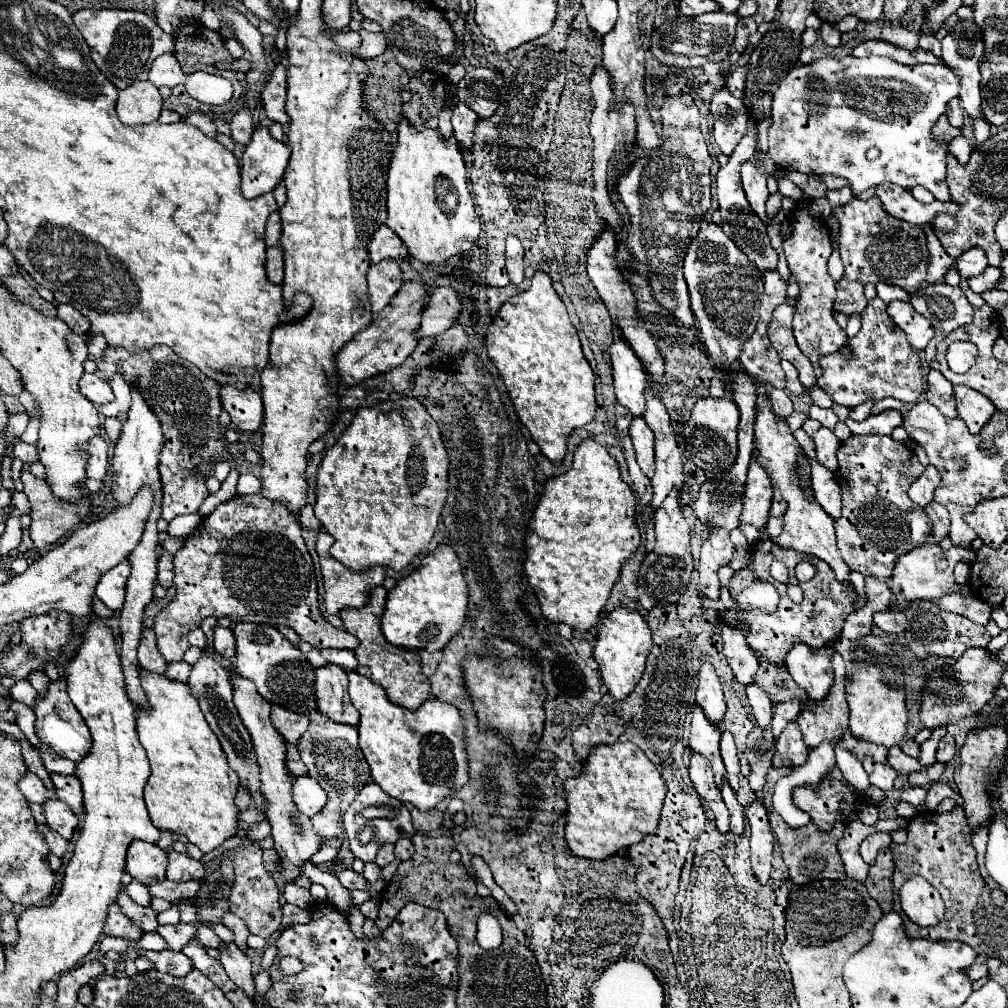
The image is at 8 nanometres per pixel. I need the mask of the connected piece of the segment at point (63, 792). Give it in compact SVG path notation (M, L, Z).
M51 774L57 798L65 804L69 804L69 808L75 814L83 814L83 800L81 800L81 784L75 776L59 776L59 774Z

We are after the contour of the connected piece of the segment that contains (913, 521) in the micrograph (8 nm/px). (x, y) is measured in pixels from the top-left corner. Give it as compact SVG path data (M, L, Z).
M849 436L837 450L843 514L835 522L837 544L849 568L863 576L889 580L901 554L931 538L931 522L925 510L907 496L909 486L925 472L915 452L891 436Z

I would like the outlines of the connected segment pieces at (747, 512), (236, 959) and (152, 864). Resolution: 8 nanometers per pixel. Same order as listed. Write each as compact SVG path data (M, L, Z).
M757 450L753 452L753 462L749 466L747 484L743 490L743 510L739 516L739 530L745 534L749 544L759 540L759 532L765 528L771 510L771 480L755 458Z
M227 942L223 946L219 946L219 962L223 966L223 970L227 972L227 976L239 986L243 988L249 996L255 994L255 982L253 982L253 972L251 972L251 960L247 958L247 954L243 954L233 942Z
M135 840L127 850L127 872L141 884L151 884L155 878L165 880L167 854L149 842Z

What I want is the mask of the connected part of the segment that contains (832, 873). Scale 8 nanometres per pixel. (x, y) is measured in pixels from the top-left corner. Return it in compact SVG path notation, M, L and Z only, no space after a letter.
M790 767L771 768L769 774L767 774L767 784L763 788L763 804L767 808L767 816L769 816L769 824L773 828L773 832L777 834L777 840L781 844L781 850L783 850L783 860L785 860L785 866L789 870L789 880L793 884L807 884L807 882L813 882L813 880L837 880L837 878L843 878L843 862L839 860L839 852L837 852L837 842L841 840L843 836L843 830L845 830L845 820L837 820L837 824L833 826L833 830L825 832L825 830L819 830L817 826L805 826L805 828L789 828L781 816L777 816L777 812L773 810L771 806L771 792L777 784L777 778L787 775L791 771Z

